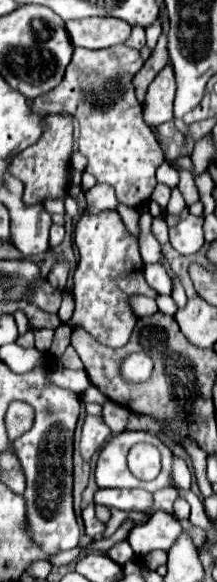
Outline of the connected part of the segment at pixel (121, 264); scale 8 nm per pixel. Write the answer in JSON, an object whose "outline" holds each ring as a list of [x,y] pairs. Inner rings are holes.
{"outline":[[[104,212],[100,216],[94,216],[94,238],[86,238],[90,248],[78,248],[80,252],[80,262],[78,268],[72,276],[74,286],[74,316],[70,318],[70,326],[84,326],[98,342],[110,346],[110,348],[120,348],[128,342],[130,332],[134,328],[136,316],[128,308],[128,296],[130,294],[144,294],[154,298],[156,292],[146,284],[144,280],[144,266],[138,254],[138,240],[128,234],[124,228],[118,212]],[[110,232],[110,244],[106,242],[108,236],[104,234]]]}

